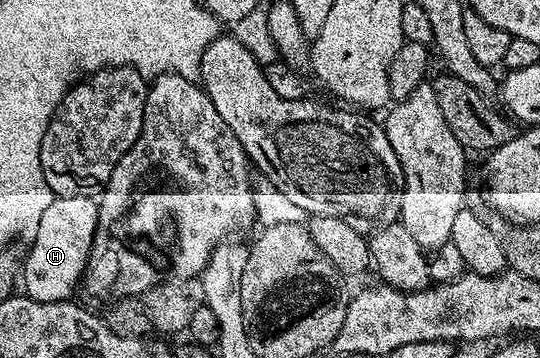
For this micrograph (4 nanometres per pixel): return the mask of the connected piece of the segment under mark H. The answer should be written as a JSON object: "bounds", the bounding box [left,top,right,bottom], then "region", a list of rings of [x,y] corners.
{"bounds":[21,195,99,303],"region":[[[88,195],[86,197],[56,197],[53,203],[49,203],[49,208],[46,209],[45,215],[41,215],[41,223],[37,223],[37,231],[34,237],[31,238],[29,242],[29,248],[27,257],[22,258],[21,261],[21,285],[24,289],[26,296],[37,299],[41,303],[57,303],[58,301],[68,300],[72,296],[71,292],[74,289],[78,290],[80,288],[81,282],[83,280],[83,272],[87,269],[87,260],[91,258],[91,244],[95,238],[95,223],[99,220],[99,207],[94,196]]]}

